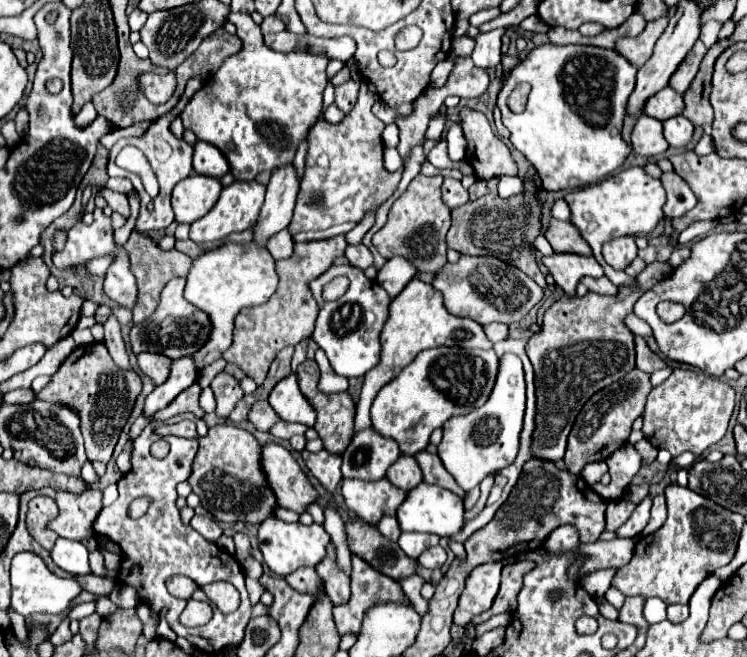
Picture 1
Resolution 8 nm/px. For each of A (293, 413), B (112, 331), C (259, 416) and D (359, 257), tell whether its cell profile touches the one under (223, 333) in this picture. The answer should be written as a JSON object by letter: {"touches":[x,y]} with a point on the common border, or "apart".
{"A":"apart","B":"apart","C":"apart","D":"apart"}

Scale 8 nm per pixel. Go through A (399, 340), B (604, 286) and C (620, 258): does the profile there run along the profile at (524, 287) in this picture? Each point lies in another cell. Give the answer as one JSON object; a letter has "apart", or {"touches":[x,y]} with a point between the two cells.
{"A":{"touches":[453,313]},"B":"apart","C":"apart"}

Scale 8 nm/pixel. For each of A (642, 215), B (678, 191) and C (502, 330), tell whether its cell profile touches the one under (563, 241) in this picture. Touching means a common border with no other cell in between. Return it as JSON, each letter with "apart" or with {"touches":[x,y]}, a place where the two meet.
{"A":{"touches":[581,236]},"B":"apart","C":"apart"}

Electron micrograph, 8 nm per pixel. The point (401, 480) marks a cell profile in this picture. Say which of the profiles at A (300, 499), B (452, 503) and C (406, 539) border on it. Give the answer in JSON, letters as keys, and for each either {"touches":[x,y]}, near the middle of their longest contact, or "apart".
{"A":"apart","B":{"touches":[414,487]},"C":"apart"}

